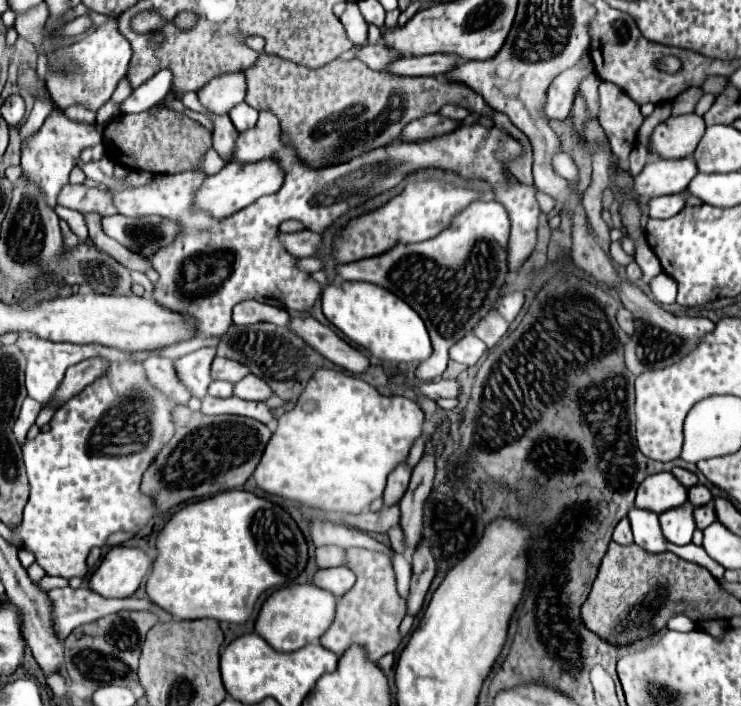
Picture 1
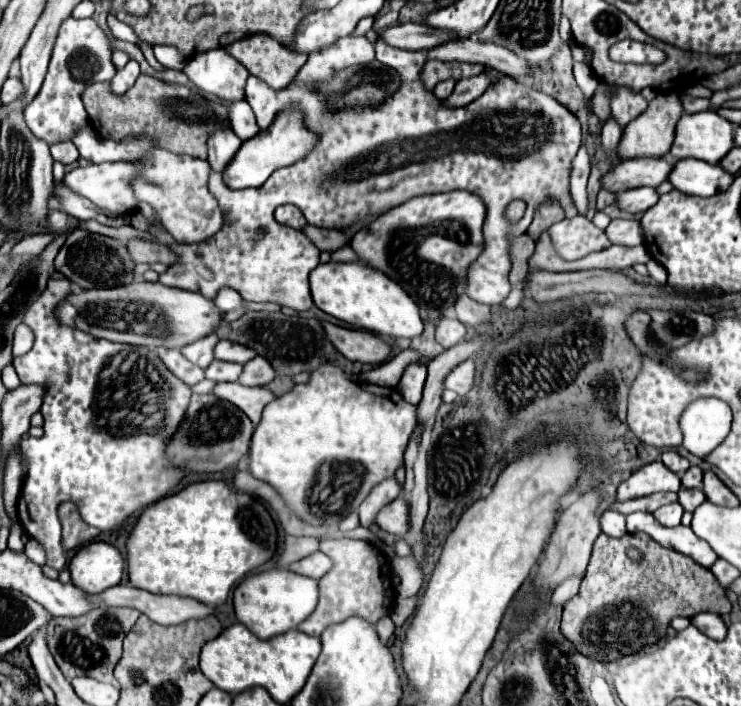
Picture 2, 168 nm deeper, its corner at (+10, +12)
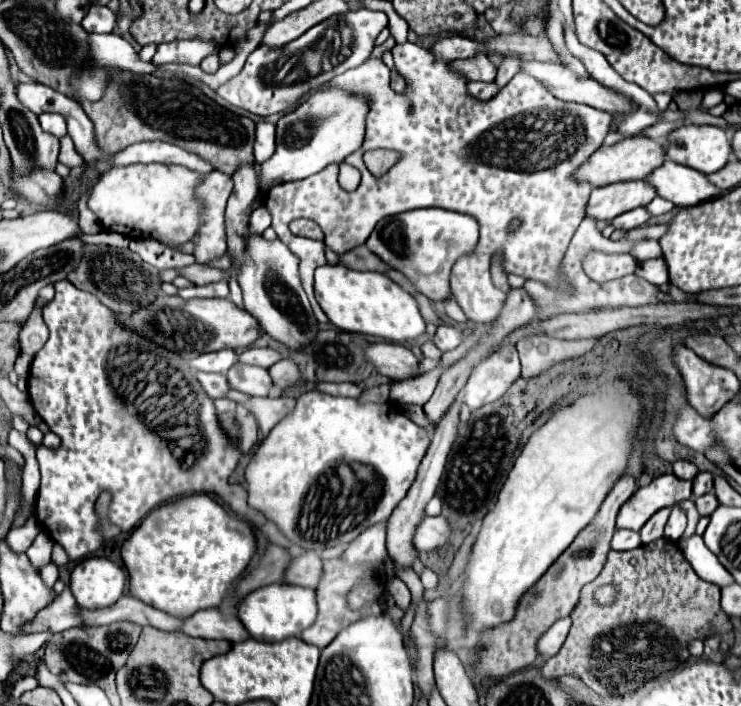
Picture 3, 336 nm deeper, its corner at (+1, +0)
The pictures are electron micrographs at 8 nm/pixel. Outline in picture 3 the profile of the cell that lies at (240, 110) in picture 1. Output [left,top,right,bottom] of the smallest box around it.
[253,122,275,164]

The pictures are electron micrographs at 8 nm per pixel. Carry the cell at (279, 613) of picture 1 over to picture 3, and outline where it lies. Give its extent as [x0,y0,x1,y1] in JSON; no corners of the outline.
[239,584,317,642]

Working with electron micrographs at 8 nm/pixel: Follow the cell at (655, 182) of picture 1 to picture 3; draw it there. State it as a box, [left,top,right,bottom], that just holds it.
[587,180,657,220]

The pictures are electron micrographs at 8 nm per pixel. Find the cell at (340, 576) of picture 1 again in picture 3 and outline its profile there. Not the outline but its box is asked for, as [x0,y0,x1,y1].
[285,550,323,588]

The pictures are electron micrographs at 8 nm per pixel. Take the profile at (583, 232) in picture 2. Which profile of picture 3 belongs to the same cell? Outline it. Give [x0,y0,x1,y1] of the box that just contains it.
[583,252,637,282]

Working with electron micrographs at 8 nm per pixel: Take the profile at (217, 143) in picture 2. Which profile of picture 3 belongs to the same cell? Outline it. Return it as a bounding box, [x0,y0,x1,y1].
[225,164,317,348]

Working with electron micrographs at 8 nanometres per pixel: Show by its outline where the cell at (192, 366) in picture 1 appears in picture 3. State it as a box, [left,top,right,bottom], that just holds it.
[191,350,237,374]

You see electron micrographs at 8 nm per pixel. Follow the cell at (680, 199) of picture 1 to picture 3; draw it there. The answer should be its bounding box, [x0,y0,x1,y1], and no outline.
[611,208,651,230]

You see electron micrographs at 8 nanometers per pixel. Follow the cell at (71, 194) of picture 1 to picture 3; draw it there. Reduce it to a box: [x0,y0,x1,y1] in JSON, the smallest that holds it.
[87,164,201,246]

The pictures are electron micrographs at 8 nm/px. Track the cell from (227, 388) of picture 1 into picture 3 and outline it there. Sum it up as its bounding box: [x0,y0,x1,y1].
[227,364,273,396]

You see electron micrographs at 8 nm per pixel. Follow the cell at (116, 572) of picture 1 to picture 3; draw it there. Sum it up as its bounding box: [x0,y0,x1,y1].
[71,558,127,608]

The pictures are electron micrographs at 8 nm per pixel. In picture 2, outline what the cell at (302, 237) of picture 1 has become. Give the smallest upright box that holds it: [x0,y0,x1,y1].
[304,226,350,252]

